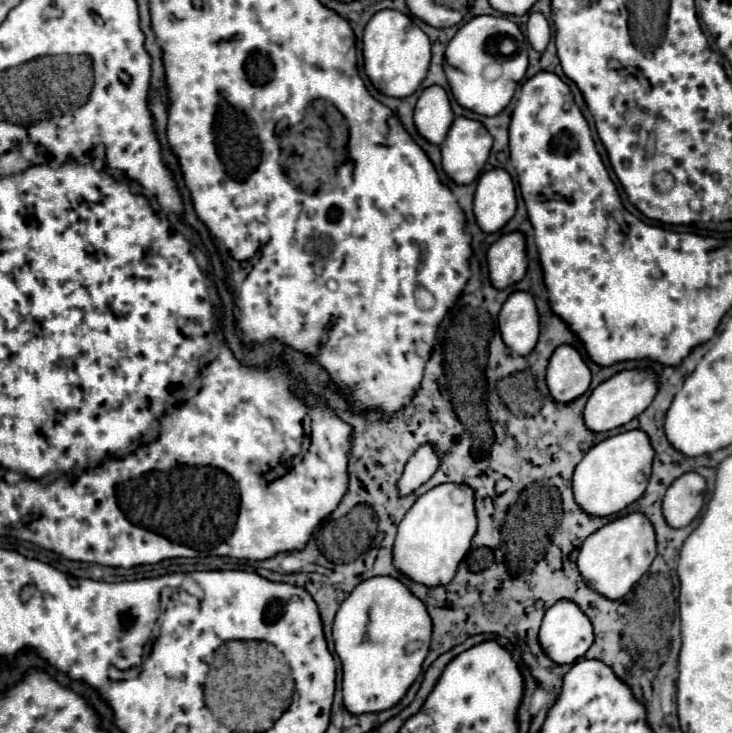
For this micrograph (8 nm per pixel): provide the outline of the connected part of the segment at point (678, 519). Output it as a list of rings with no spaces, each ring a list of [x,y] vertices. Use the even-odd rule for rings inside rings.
[[[684,473],[666,491],[662,499],[662,515],[670,527],[686,527],[702,509],[702,493],[706,481],[698,473]]]

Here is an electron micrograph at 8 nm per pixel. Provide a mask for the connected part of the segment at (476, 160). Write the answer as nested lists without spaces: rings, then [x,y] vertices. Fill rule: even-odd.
[[[456,117],[440,145],[442,169],[456,185],[468,185],[478,179],[490,149],[490,133],[480,121]]]

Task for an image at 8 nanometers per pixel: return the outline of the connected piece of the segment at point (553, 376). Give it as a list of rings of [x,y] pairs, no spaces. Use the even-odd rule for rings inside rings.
[[[562,345],[554,351],[554,355],[550,357],[550,367],[546,367],[546,385],[548,385],[550,395],[556,403],[570,403],[570,401],[578,399],[582,393],[588,391],[588,387],[590,387],[590,369],[586,367],[584,359],[580,357],[580,353],[574,347]]]

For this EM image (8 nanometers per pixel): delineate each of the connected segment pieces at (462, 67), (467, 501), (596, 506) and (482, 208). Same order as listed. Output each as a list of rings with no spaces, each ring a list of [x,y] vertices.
[[[480,15],[466,21],[444,53],[444,75],[452,89],[456,103],[478,115],[498,115],[514,97],[516,85],[522,81],[528,67],[528,45],[516,23]]]
[[[456,483],[438,485],[420,495],[400,521],[394,541],[394,567],[408,579],[414,579],[426,587],[446,585],[454,579],[456,567],[468,553],[474,533],[474,491]]]
[[[626,431],[594,445],[574,469],[574,499],[590,517],[608,517],[642,497],[650,479],[654,449],[644,431]]]
[[[504,169],[486,171],[478,179],[474,193],[476,223],[484,233],[500,231],[516,211],[516,191],[512,177]]]

